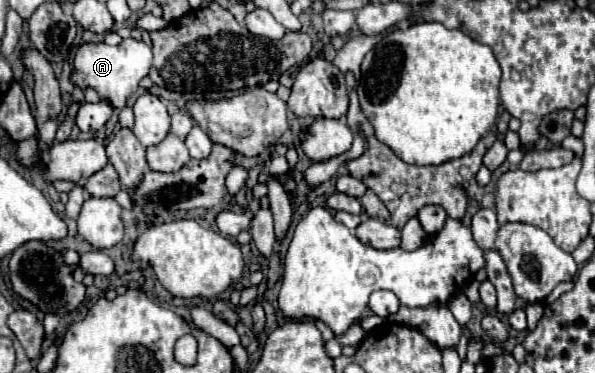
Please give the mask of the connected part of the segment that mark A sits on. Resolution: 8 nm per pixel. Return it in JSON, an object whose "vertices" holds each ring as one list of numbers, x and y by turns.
{"vertices":[[127,38,119,46,109,46,105,42,81,44,73,60,71,82,81,90,93,88,111,108,123,108,127,106,127,100,133,96,133,92,137,92,139,80,149,74,149,68,151,68,151,48,143,40]]}

